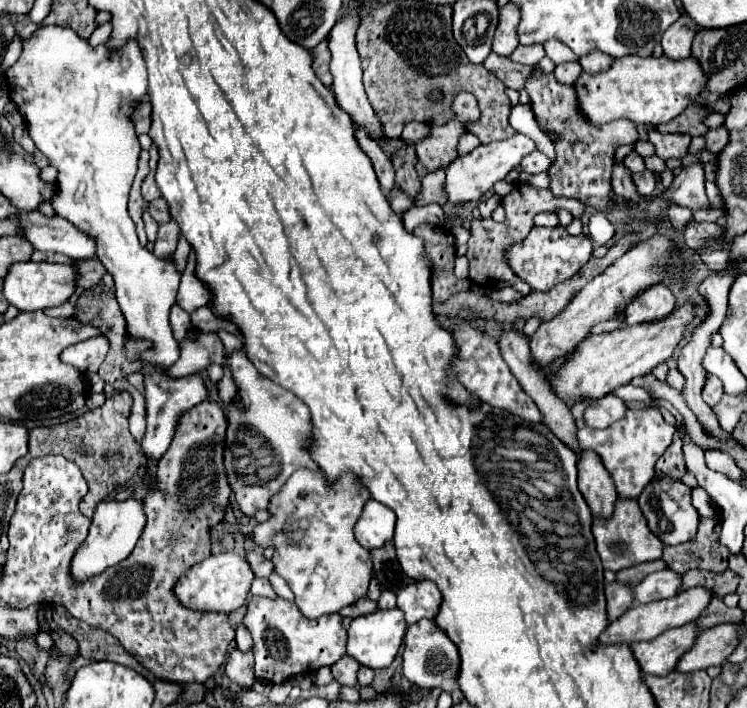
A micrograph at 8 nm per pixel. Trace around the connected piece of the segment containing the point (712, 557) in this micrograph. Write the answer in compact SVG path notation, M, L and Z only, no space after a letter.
M701 518L697 536L681 546L665 546L663 560L667 560L667 566L677 574L685 574L691 568L723 572L727 568L730 552L721 546L719 532L721 518Z

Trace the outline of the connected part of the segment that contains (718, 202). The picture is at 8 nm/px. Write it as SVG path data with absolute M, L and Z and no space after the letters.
M705 181L705 190L710 204L713 207L723 208L723 200L719 194L719 190L714 182Z

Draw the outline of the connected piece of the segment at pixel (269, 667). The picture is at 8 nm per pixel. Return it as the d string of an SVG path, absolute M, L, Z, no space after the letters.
M251 596L243 616L243 626L253 636L255 676L263 682L279 684L295 674L311 674L317 668L333 666L337 660L341 660L341 656L345 656L347 632L339 614L327 614L321 616L321 620L309 620L297 610L295 602Z

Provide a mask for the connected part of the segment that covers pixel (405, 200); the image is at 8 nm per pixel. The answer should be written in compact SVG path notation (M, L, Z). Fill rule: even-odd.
M391 188L389 192L389 204L393 208L395 214L405 214L411 206L413 206L413 200L409 200L409 196L405 196L405 192L401 192L401 188Z

